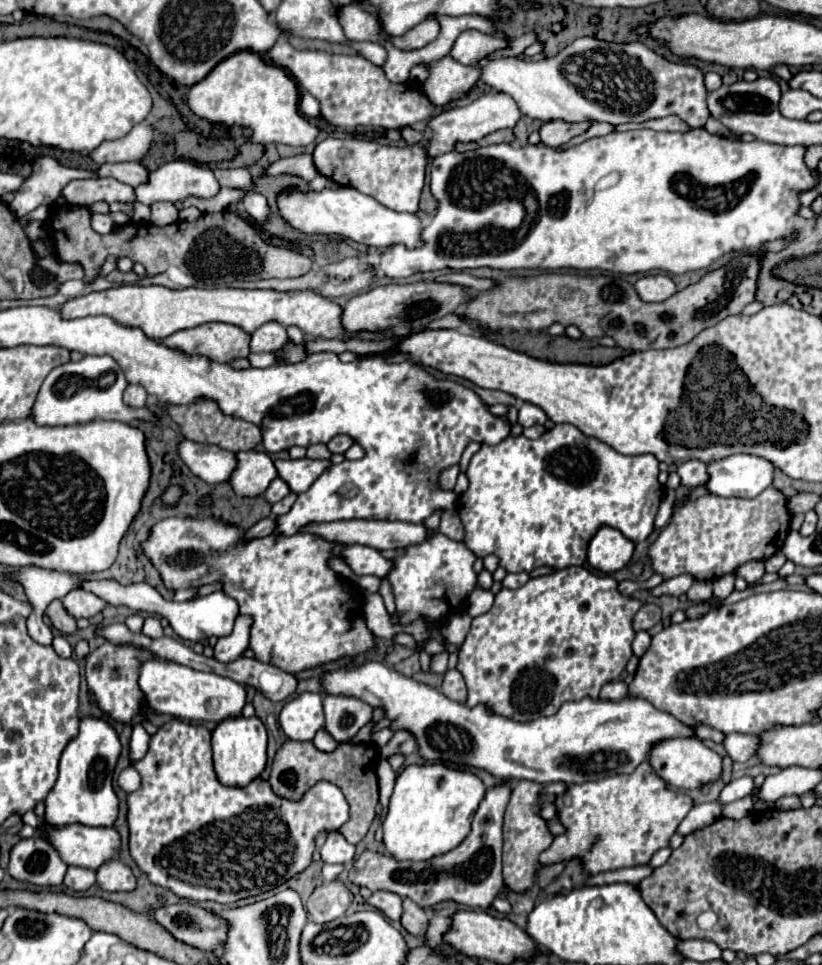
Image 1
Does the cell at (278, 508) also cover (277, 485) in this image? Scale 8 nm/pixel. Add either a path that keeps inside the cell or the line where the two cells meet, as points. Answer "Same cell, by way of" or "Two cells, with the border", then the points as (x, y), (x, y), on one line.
Two cells, with the border (272, 505), (275, 504), (275, 502), (279, 502), (279, 500), (285, 498), (287, 494), (290, 494), (290, 491)

